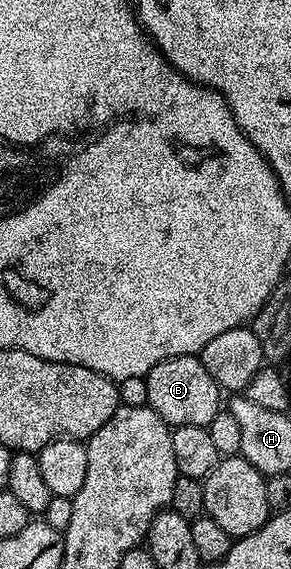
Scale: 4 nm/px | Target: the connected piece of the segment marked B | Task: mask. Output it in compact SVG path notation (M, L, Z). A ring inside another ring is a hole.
M198 356L165 359L149 371L147 378L147 404L168 425L208 425L213 423L213 415L221 412L219 384L205 371Z

